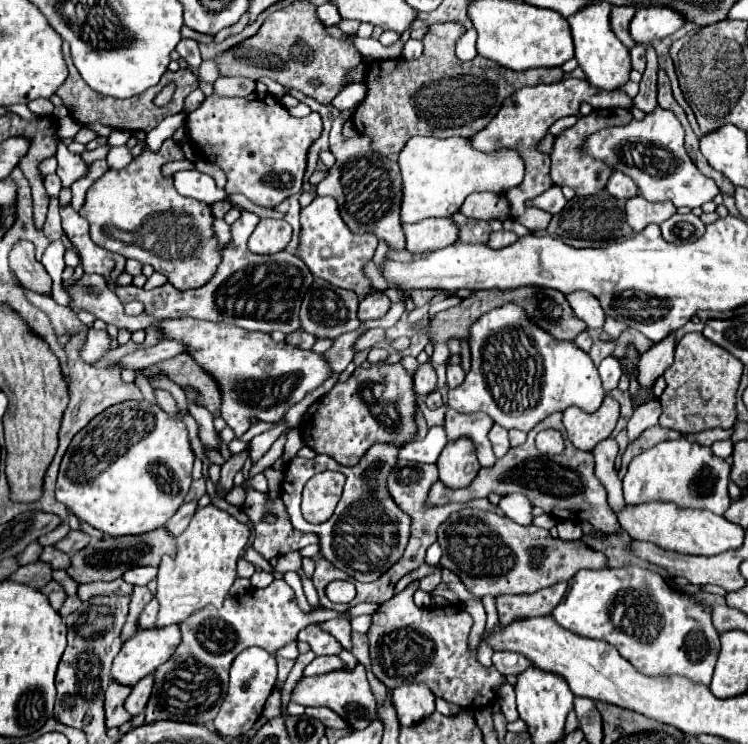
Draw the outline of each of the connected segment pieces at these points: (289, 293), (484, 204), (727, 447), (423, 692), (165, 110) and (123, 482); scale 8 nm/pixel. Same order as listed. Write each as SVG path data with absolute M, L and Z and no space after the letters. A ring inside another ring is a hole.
M244 210L242 218L232 224L232 244L224 246L222 262L214 278L196 290L178 292L172 284L164 284L152 292L136 286L120 286L116 288L116 296L122 302L140 300L146 306L146 312L158 318L196 318L208 322L230 322L244 330L258 330L258 332L274 332L280 330L284 334L302 330L298 310L302 304L302 296L310 288L314 276L310 270L298 260L298 256L288 252L278 252L274 256L258 256L252 254L246 246L248 234L260 222L258 214Z
M478 192L466 198L460 210L464 216L474 220L500 220L506 222L510 218L510 208L507 199L502 194L494 192Z
M728 440L728 442L714 442L710 448L712 448L712 454L714 454L714 456L724 458L724 460L732 454L732 442L730 442L730 440Z
M406 684L392 690L392 700L402 726L412 726L434 712L434 694L426 684Z
M68 62L68 70L70 70L70 76L66 78L66 82L58 88L58 96L62 98L64 106L70 110L72 118L80 124L92 124L92 122L100 122L100 124L106 124L110 128L118 128L118 130L144 130L144 132L150 132L152 128L156 128L166 116L172 116L172 114L178 114L182 112L184 108L184 98L198 88L198 78L190 72L190 70L178 70L178 72L166 72L162 76L162 80L154 86L154 88L148 88L146 92L142 92L140 96L134 96L130 100L110 100L108 96L98 96L98 92L90 92L90 88L86 88L86 84L82 84L82 76L78 76L78 70L74 68L72 62ZM174 82L176 84L176 90L174 90L174 96L170 100L170 104L166 106L156 106L154 104L154 98L156 94L166 86Z
M128 400L122 404L116 404L114 408L108 408L106 412L98 414L94 420L90 420L90 424L86 424L86 428L82 428L82 432L78 432L74 436L74 440L70 442L62 464L60 464L60 472L58 472L58 482L56 482L56 500L62 502L74 516L78 516L80 522L86 522L94 528L98 528L100 532L108 534L108 536L126 536L126 534L144 534L144 532L152 532L156 528L162 528L172 516L174 512L180 508L180 504L184 502L184 496L190 490L192 484L192 464L194 464L194 452L190 448L190 440L188 440L188 432L186 432L186 424L182 424L180 420L168 416L160 406L150 404L146 400Z

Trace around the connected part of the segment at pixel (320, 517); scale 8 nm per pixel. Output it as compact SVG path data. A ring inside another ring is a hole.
M324 471L308 480L302 494L302 514L308 522L323 523L334 513L345 484L346 477L340 472Z

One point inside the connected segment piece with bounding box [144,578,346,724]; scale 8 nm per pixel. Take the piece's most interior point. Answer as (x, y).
(190, 687)

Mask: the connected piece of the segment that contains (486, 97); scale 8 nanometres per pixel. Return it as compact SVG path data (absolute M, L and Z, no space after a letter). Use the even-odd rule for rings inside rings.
M432 24L422 40L424 52L420 58L392 58L380 63L374 60L373 79L364 79L367 95L353 112L352 123L357 132L374 138L374 150L378 154L398 154L412 136L470 138L490 124L502 102L516 90L564 78L558 66L516 72L482 56L460 62L454 54L454 44L462 34L464 26L460 24Z

